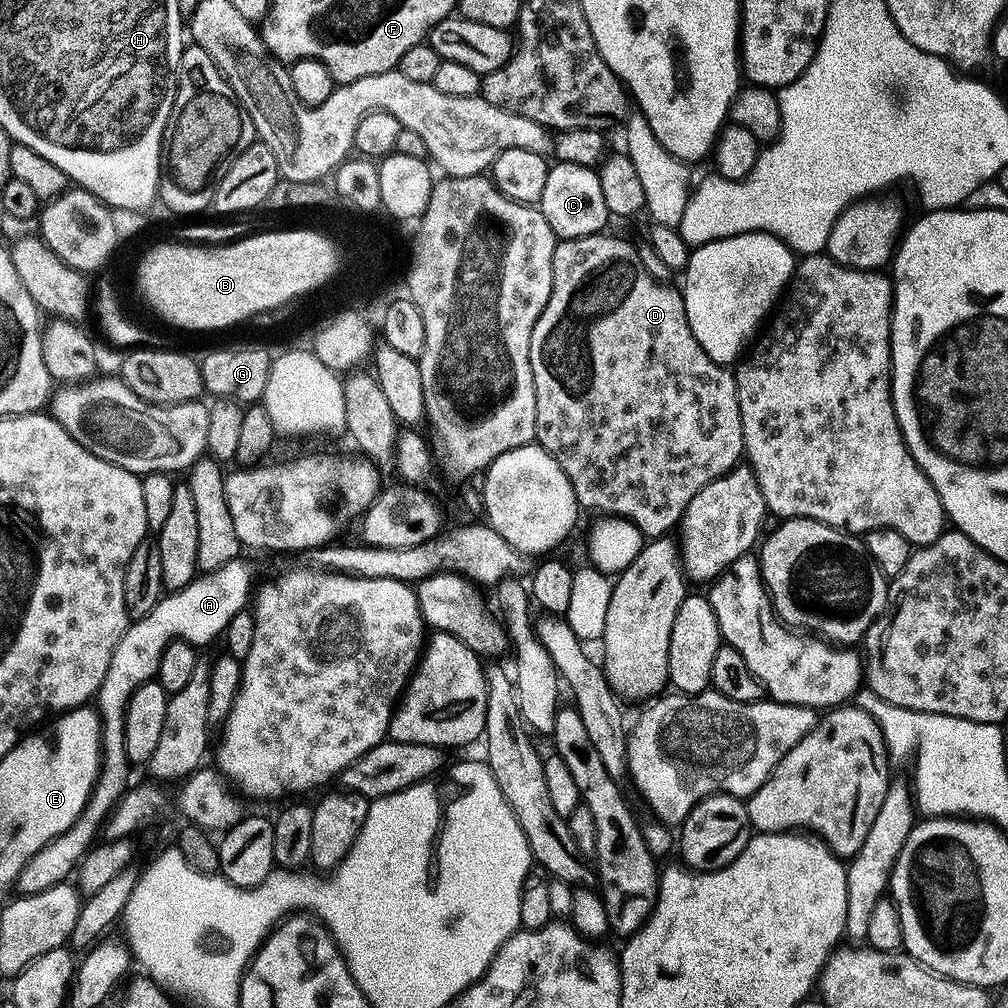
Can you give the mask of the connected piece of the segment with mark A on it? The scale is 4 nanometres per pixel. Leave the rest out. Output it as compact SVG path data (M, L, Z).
M244 558L232 560L216 572L197 575L195 582L190 586L186 586L180 592L165 595L160 604L154 606L150 614L146 614L146 618L129 623L122 642L118 642L118 650L114 650L110 670L102 682L98 697L98 711L104 729L104 754L100 779L97 780L86 810L80 815L76 825L46 845L28 863L26 870L22 870L18 885L20 896L33 896L42 894L46 890L54 890L54 886L67 884L77 875L81 862L97 843L112 811L130 788L130 783L128 784L130 763L127 758L124 733L124 720L127 718L129 700L142 685L159 677L162 654L170 645L177 640L184 640L187 644L204 650L207 644L214 643L219 636L221 639L227 633L230 622L234 622L234 618L238 618L238 614L249 607L254 596L252 568L244 560Z

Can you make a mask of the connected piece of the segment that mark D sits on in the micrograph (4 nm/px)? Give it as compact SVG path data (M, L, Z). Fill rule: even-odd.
M601 234L581 240L560 240L554 254L554 286L550 302L534 326L534 338L530 338L530 366L534 370L534 386L538 398L536 419L536 443L545 448L562 466L570 486L574 486L576 500L581 509L600 512L601 517L629 520L646 538L664 538L672 527L683 521L686 510L706 486L718 482L735 470L745 459L742 410L738 402L736 377L723 364L716 364L702 350L694 330L690 330L690 318L686 314L683 295L667 283L655 280L642 262L637 245L627 244L616 236Z

